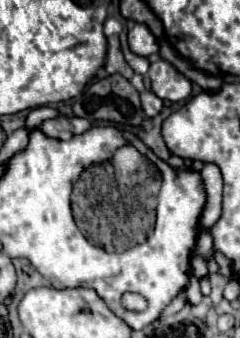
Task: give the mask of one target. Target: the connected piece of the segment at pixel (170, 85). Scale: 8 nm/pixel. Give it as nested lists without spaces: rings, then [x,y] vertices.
[[[161,58],[151,62],[149,76],[151,76],[151,90],[161,100],[179,102],[179,100],[189,98],[189,94],[191,94],[191,82],[187,78],[183,78],[181,74],[177,74],[173,70],[173,66]]]

